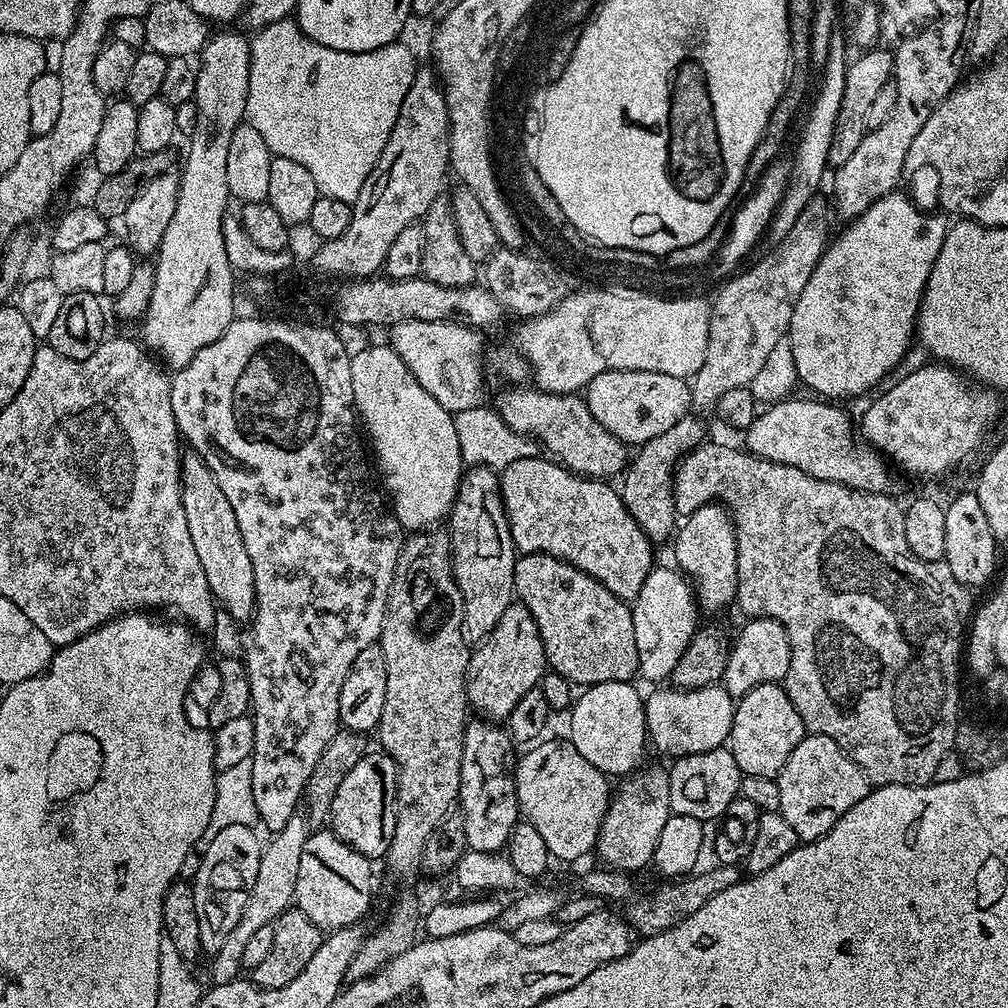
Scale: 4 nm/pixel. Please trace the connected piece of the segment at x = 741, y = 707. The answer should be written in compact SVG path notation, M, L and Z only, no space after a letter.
M763 684L735 701L733 726L726 744L743 775L776 778L805 735L802 718L798 718L798 710L794 710L794 702L790 702L786 690L780 684Z

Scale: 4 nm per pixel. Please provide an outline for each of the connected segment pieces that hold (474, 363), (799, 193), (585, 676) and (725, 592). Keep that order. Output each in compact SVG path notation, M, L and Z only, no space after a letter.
M407 320L391 325L392 340L390 346L406 362L410 374L450 413L481 407L485 403L486 381L484 379L484 354L486 343L479 331L459 322L422 322Z
M841 47L830 48L829 63L822 67L822 74L824 74L825 80L804 124L796 156L792 158L793 168L788 187L778 206L778 210L775 212L766 229L766 233L764 233L760 241L765 253L773 251L788 236L788 232L792 230L792 226L798 220L803 208L819 191L818 186L824 176L824 170L827 171L829 150L842 102L847 67L845 61L840 61L840 56L842 56Z
M529 552L517 559L513 582L519 603L524 604L526 610L530 610L538 626L538 634L544 643L544 659L551 671L562 674L562 678L566 678L574 686L631 681L639 673L632 609L625 601L610 594L610 590L606 590L602 582L590 578L590 574L570 566L565 560L541 552Z
M713 502L694 510L683 523L674 536L675 567L688 577L699 611L720 612L728 603L731 605L735 601L738 590L738 542L732 515L723 504Z

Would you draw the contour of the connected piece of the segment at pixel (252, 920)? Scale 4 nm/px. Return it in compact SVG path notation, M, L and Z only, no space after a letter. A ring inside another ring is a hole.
M300 812L292 815L286 826L278 833L275 833L265 846L261 849L258 866L258 875L255 878L254 889L250 898L247 899L246 907L242 912L242 917L238 920L234 929L226 936L222 947L213 957L211 957L210 970L211 981L215 984L225 984L228 981L237 979L243 971L242 955L246 950L249 939L259 927L274 924L277 917L291 907L295 899L299 863L302 858L302 849L310 835L310 825L307 817Z

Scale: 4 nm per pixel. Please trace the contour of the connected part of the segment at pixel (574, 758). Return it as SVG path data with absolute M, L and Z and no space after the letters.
M541 739L516 762L520 815L546 842L549 857L580 860L596 846L610 799L609 777L586 762L567 739Z

